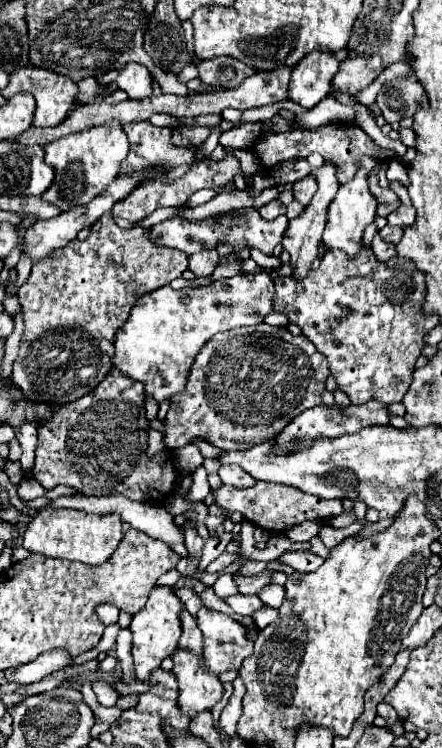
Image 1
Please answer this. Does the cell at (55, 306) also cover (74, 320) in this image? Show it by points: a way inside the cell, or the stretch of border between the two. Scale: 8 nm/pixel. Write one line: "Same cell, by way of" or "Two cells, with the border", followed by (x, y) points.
Same cell, by way of (65, 312)

